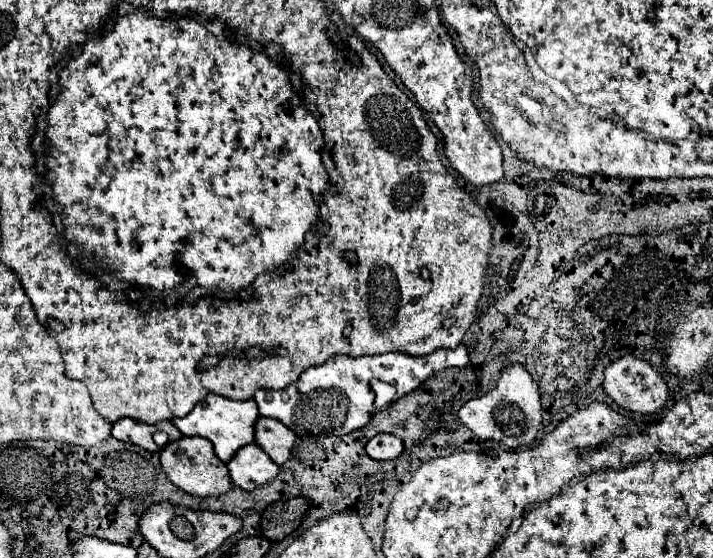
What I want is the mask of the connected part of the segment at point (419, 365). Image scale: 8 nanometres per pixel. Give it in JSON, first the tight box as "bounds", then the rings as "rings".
{"bounds":[253,344,469,436],"rings":[[[459,344],[453,350],[437,348],[429,356],[409,356],[401,352],[387,352],[379,356],[333,356],[331,360],[307,368],[297,382],[283,390],[257,390],[253,400],[259,406],[259,414],[275,418],[291,428],[295,434],[305,436],[343,436],[353,430],[359,430],[369,424],[371,416],[381,411],[375,405],[375,392],[371,387],[373,378],[390,384],[397,389],[397,398],[413,392],[425,382],[431,374],[445,370],[449,366],[465,366],[469,362],[465,344]]]}

